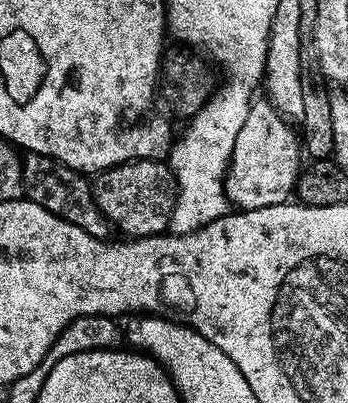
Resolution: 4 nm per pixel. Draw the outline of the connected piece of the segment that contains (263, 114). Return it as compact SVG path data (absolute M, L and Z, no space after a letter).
M251 102L224 176L224 194L239 211L268 209L268 205L287 202L295 194L295 183L304 163L299 132L286 124L289 122L270 102L258 102Z

